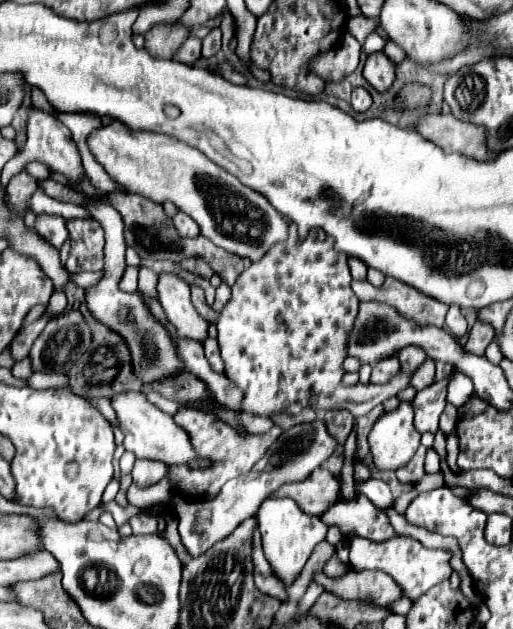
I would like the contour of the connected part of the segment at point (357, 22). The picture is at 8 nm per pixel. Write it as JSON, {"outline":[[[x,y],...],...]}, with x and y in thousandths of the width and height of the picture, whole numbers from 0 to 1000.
{"outline":[[[690,25],[690,29],[678,32],[678,48],[694,57],[694,64],[702,70],[710,70],[713,57],[725,48],[733,48],[733,41],[737,41],[737,32],[725,32],[725,29],[713,29],[713,25]]]}

